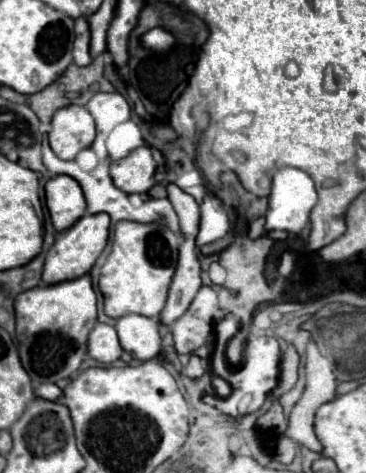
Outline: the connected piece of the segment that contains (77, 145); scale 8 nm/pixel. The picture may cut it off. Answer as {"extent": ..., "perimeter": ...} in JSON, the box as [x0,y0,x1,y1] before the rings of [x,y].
{"extent":[50,105,94,159],"perimeter":[[[68,105],[54,113],[50,147],[60,159],[74,159],[84,147],[94,141],[94,119],[80,105]]]}

